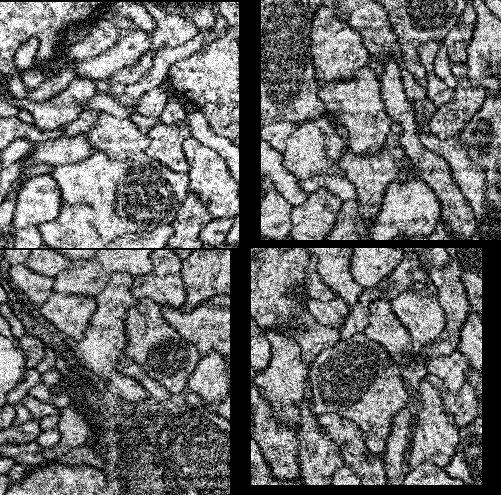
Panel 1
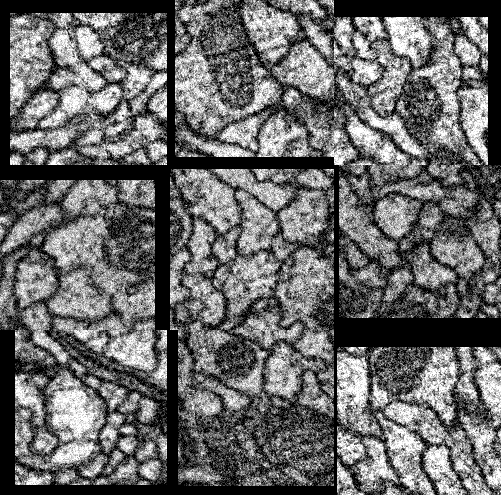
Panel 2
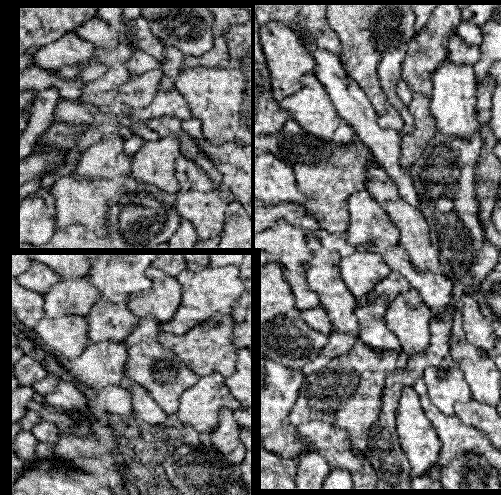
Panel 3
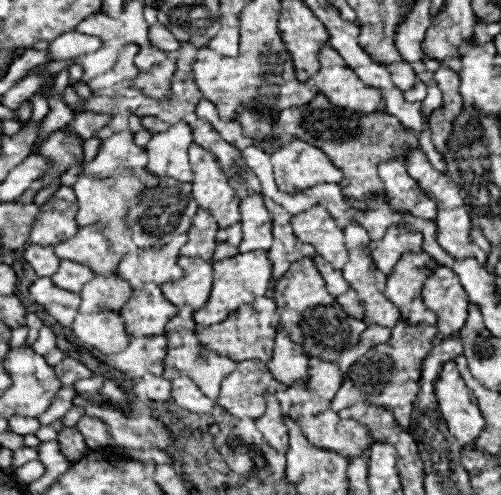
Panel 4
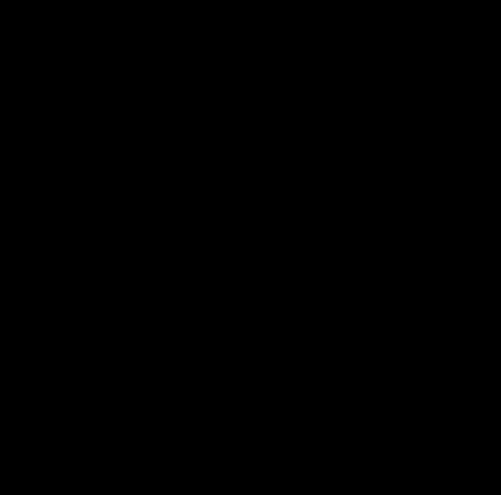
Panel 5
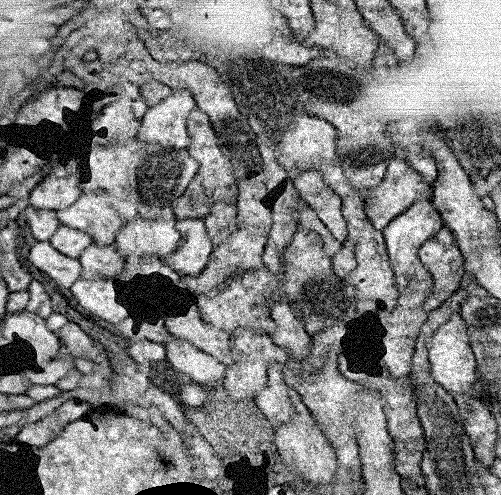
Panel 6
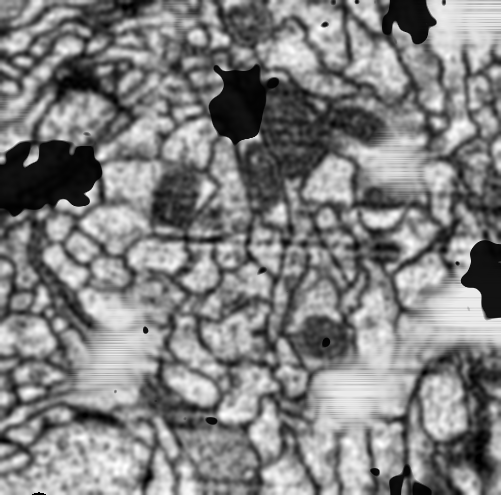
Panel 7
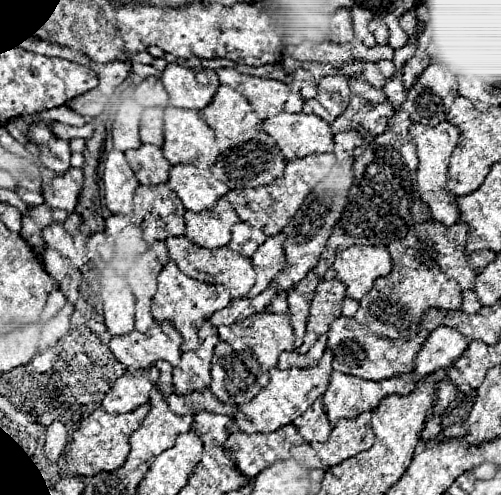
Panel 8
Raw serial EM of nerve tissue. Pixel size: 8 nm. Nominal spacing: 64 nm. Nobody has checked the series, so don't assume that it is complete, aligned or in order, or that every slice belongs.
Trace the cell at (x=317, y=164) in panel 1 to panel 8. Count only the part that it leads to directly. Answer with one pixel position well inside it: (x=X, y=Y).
(x=357, y=267)

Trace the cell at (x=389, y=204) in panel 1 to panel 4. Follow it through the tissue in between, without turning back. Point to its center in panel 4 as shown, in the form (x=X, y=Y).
(x=405, y=195)

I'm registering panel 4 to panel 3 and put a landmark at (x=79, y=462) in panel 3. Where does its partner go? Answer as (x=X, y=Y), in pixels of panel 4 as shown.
(x=125, y=453)

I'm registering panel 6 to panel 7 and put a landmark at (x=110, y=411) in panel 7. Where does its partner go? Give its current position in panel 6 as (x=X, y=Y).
(x=119, y=401)

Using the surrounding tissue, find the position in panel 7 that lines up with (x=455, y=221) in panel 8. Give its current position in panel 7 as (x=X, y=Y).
(x=358, y=86)

